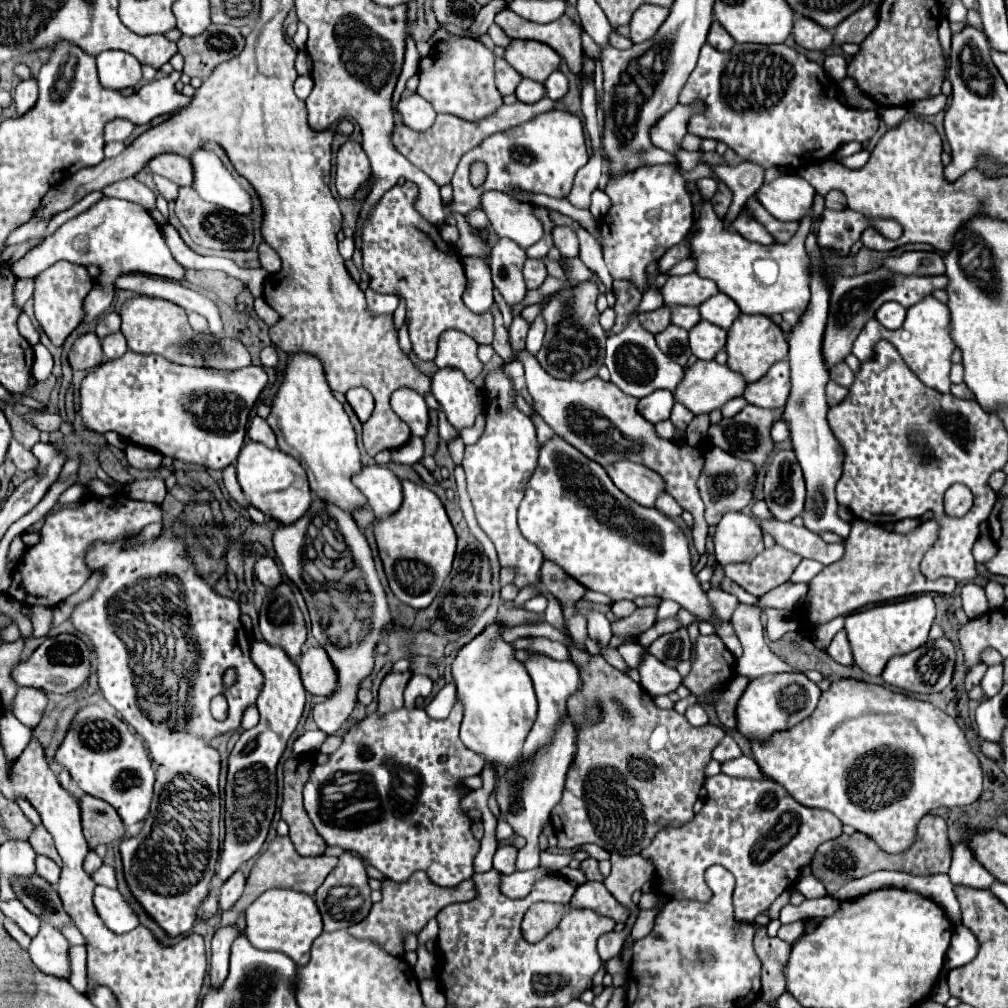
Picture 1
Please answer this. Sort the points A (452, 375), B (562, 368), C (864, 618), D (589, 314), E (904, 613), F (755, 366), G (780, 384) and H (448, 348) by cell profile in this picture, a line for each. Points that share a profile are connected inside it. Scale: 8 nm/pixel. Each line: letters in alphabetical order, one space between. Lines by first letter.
A
B D
C E
F
G
H

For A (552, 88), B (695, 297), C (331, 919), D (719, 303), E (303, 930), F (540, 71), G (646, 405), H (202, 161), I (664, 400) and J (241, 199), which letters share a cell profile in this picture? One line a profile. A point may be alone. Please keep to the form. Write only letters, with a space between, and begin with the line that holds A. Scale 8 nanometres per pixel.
A
B
C
D
E
F
G I
H J

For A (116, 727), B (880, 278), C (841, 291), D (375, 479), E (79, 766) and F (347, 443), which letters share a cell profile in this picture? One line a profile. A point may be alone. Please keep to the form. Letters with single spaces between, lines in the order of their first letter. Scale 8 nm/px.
A E
B C
D
F

